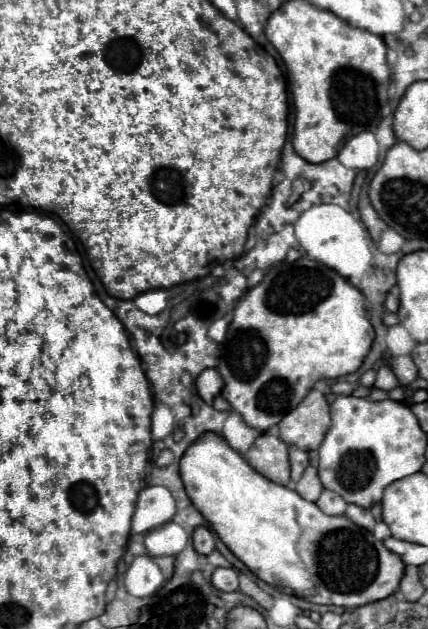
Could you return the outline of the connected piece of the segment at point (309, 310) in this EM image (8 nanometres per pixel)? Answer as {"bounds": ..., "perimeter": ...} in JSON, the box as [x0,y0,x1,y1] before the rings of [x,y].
{"bounds":[218,256,374,432],"perimeter":[[[306,256],[298,258],[292,264],[274,264],[266,270],[262,282],[250,288],[238,300],[232,312],[228,336],[220,344],[218,372],[224,380],[222,396],[228,400],[232,410],[244,418],[250,428],[258,432],[268,432],[270,428],[278,426],[284,414],[288,414],[304,400],[314,382],[322,378],[340,378],[356,372],[364,356],[368,354],[372,340],[374,330],[364,312],[364,296],[346,278],[340,278],[340,274],[336,274],[334,270],[324,268],[322,264]]]}

